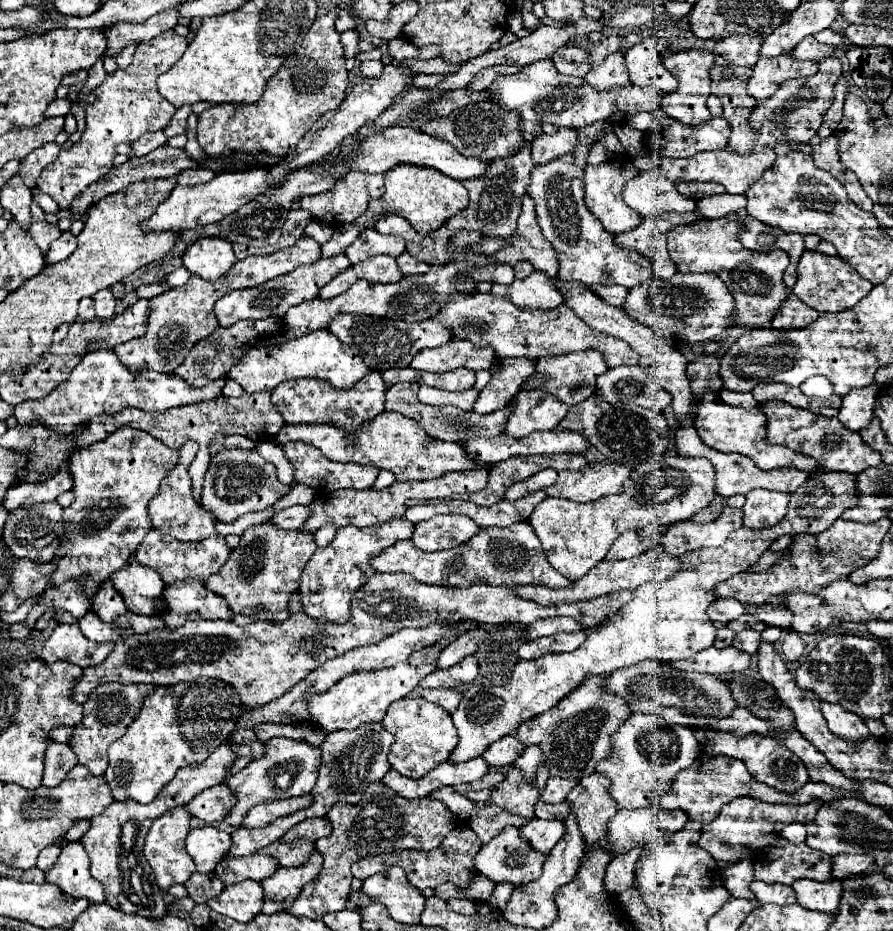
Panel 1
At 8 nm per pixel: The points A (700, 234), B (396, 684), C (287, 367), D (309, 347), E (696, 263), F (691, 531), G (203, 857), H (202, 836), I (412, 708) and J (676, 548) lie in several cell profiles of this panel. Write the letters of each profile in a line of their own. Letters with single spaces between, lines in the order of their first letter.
A E
B
C D
F J
G H
I

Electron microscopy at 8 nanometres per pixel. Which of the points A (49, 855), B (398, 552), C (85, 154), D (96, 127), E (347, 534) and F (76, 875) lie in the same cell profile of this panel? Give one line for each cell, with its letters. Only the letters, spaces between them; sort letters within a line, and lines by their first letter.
A
B
C D
E
F

